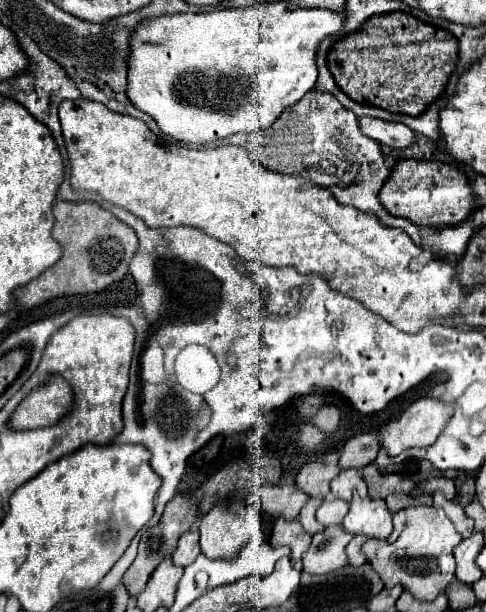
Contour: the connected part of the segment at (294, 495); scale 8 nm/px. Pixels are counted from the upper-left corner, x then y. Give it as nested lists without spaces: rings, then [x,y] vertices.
[[[281,482],[281,484],[265,484],[265,488],[261,490],[261,506],[263,512],[271,518],[285,518],[289,520],[297,520],[301,508],[307,502],[307,494],[297,490],[293,486],[293,482]]]

